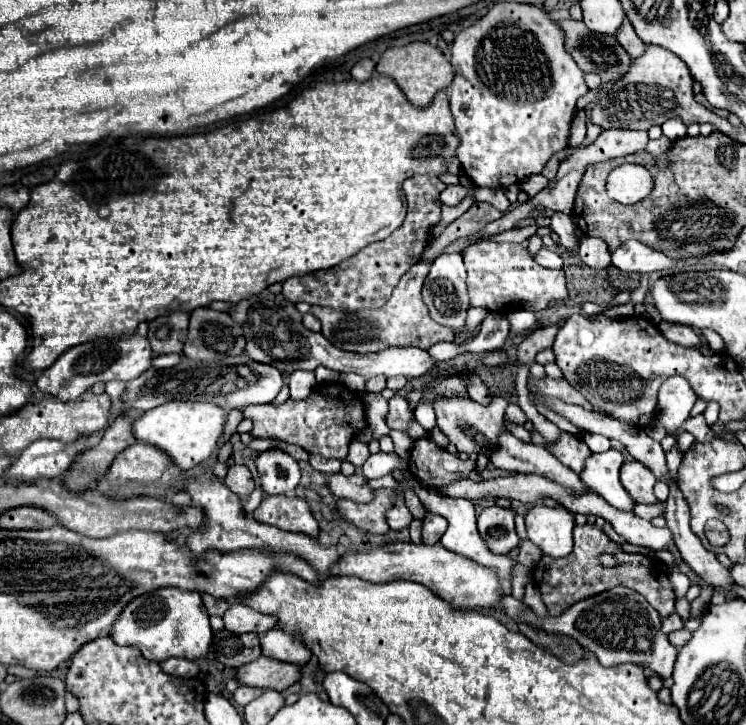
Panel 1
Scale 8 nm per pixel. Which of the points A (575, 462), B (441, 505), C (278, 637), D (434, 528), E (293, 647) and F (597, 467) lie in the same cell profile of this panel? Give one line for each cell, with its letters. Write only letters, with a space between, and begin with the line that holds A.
A
B
C E
D
F

